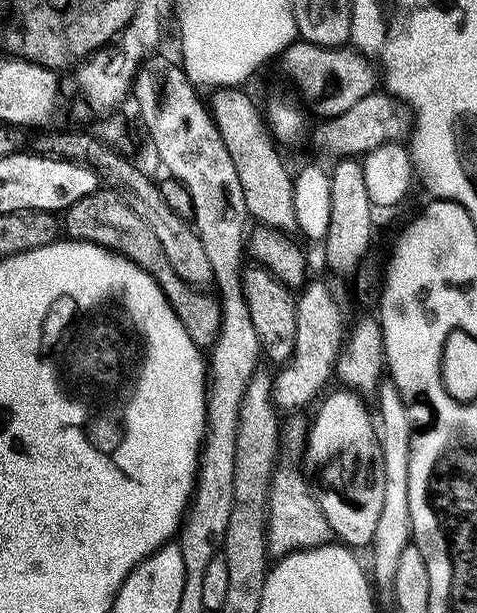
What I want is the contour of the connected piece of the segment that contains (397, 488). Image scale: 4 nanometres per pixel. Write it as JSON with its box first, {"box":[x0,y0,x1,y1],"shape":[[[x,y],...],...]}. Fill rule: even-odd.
{"box":[369,380,413,592],"shape":[[[390,380],[380,382],[377,391],[378,398],[377,429],[385,468],[385,501],[381,504],[381,517],[377,520],[377,532],[369,547],[369,553],[371,553],[369,574],[374,585],[378,589],[380,586],[383,592],[387,592],[390,591],[393,578],[397,576],[397,564],[401,552],[413,538],[409,520],[409,448],[411,447],[413,425],[411,426],[412,411],[403,401],[403,397],[399,395],[399,390],[395,387],[394,382]]]}

